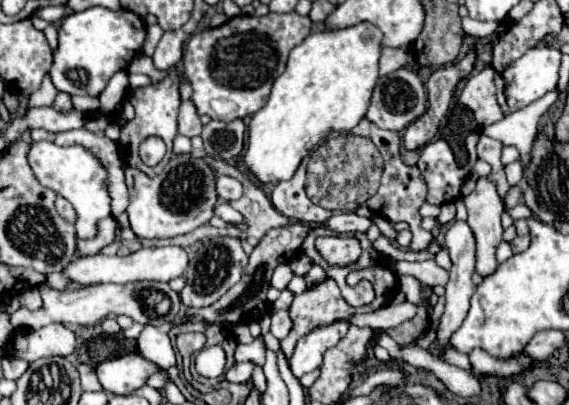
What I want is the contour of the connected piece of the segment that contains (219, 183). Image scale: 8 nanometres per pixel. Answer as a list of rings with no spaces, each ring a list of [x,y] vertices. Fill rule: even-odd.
[[[216,177],[216,193],[224,201],[232,201],[242,197],[242,183],[232,177]]]

